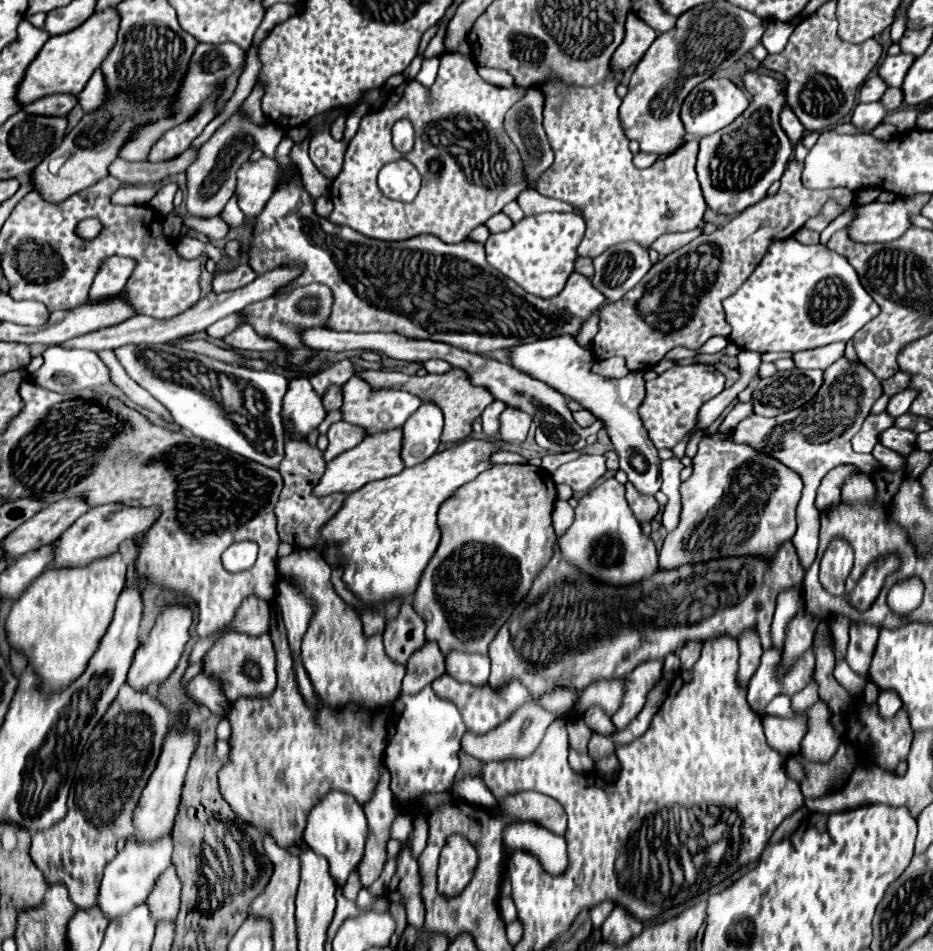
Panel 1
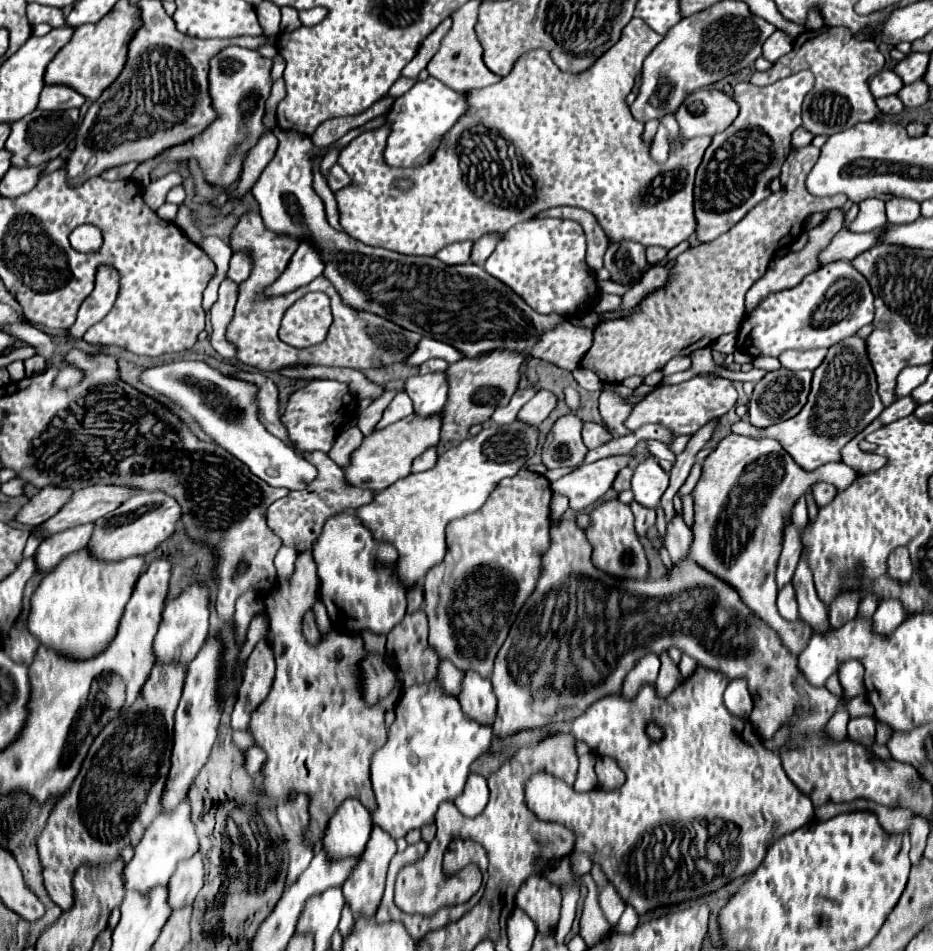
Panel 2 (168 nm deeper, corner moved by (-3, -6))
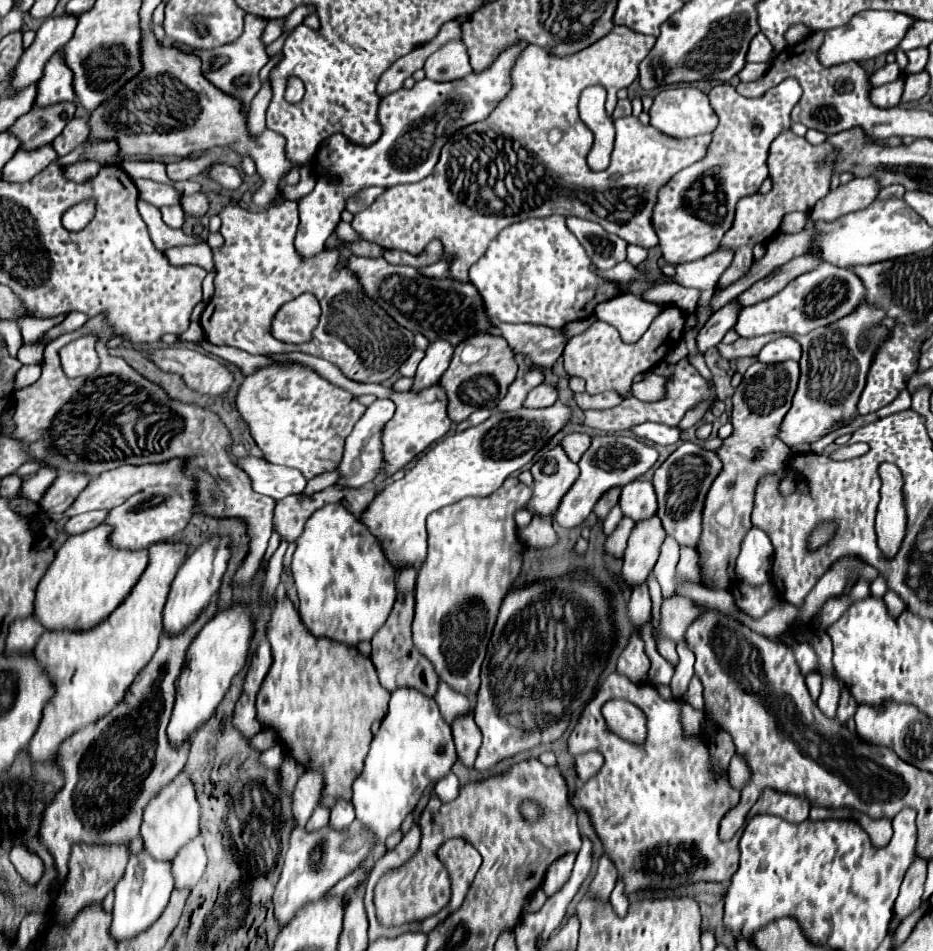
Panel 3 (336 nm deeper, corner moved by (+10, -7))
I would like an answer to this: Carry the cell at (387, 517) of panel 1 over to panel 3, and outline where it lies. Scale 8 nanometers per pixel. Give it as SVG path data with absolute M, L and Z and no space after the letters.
M557 402L551 408L515 412L493 412L483 424L471 426L465 432L445 436L427 448L415 466L401 478L387 484L365 508L359 522L381 542L387 560L403 570L407 566L419 568L427 556L427 530L425 518L449 504L455 504L467 496L493 494L507 476L521 470L531 458L547 444L547 440L559 432L571 418L565 404Z

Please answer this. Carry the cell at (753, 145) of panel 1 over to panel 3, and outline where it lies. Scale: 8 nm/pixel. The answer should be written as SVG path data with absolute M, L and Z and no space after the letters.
M785 78L783 84L773 86L769 92L765 92L759 98L745 98L745 96L737 94L733 84L727 84L727 82L717 84L709 92L711 106L715 108L715 112L719 116L719 124L713 130L713 140L707 148L707 154L703 160L677 172L665 184L663 192L659 194L659 204L655 206L655 212L653 212L653 226L655 226L655 232L659 236L659 246L663 248L663 258L669 264L683 264L683 262L699 260L699 258L705 258L717 250L723 234L733 224L737 200L743 196L755 194L759 190L761 182L769 176L769 172L767 172L769 146L781 132L791 128L789 114L791 114L793 106L799 102L801 94L803 94L803 90L795 78Z

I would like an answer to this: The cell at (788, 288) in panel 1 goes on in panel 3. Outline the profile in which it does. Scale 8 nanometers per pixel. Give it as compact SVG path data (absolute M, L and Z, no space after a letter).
M819 264L811 272L801 274L789 286L785 286L775 296L747 306L741 310L741 316L735 324L735 332L743 338L755 338L765 334L799 334L805 336L815 328L833 324L859 308L865 298L865 288L859 276L853 274L849 268L837 268L833 264Z

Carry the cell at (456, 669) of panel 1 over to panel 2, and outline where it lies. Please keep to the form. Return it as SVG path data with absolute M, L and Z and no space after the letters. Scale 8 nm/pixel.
M474 671L466 673L462 693L458 697L462 711L476 723L484 727L494 725L496 717L496 695L492 693L490 679L476 675Z

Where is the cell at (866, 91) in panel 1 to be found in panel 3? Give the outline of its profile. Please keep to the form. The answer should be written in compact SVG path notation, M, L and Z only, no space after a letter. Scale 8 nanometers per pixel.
M893 62L893 64L887 64L887 66L879 68L877 72L873 72L869 76L869 84L871 84L871 88L877 88L877 86L889 84L889 82L893 82L897 78L901 78L901 70L899 70L897 62Z

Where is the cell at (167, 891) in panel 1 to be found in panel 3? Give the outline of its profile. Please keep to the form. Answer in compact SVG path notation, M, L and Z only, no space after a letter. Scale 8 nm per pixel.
M197 836L189 840L171 860L171 874L175 880L175 888L193 888L205 870L205 862L207 856L203 850L203 840L201 836Z

